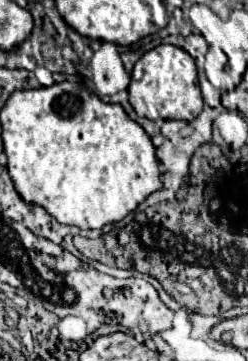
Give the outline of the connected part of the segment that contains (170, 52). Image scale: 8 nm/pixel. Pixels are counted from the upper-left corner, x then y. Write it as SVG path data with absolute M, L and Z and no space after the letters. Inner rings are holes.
M161 44L137 60L131 72L127 92L129 92L129 102L137 112L137 116L143 116L149 120L165 118L165 120L191 122L203 110L203 98L197 82L195 60L185 50L171 44Z

